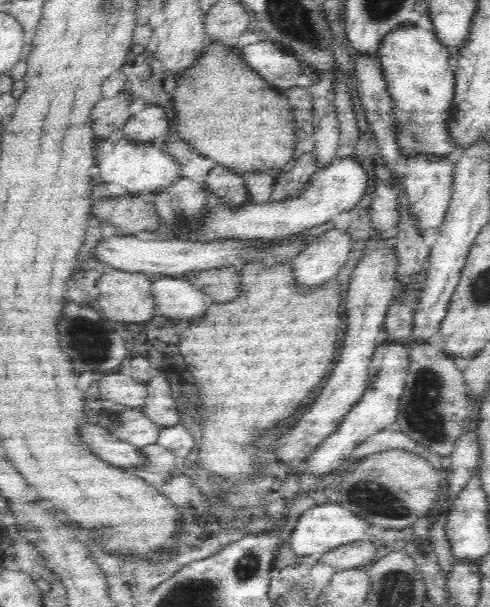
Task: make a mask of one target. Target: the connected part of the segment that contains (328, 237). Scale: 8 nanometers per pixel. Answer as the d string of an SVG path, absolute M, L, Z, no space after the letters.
M334 228L318 236L291 261L296 274L297 287L302 292L312 292L320 284L328 284L347 262L352 248L348 230Z

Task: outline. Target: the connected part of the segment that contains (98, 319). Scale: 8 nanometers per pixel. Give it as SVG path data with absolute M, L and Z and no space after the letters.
M71 300L64 301L62 318L58 324L60 348L64 348L64 352L68 352L70 360L72 360L72 372L76 376L80 376L84 372L94 372L98 377L118 368L120 364L124 365L123 360L126 358L124 346L126 344L124 344L122 336L108 324L108 320L104 320L105 317L98 310L99 308L94 308L94 306L88 308L88 306L78 306Z

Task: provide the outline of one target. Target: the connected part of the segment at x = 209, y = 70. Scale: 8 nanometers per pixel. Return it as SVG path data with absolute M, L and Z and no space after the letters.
M211 42L204 48L196 64L180 72L180 78L175 78L177 86L172 96L176 130L181 139L192 147L194 153L220 164L209 171L204 188L232 209L241 208L250 199L244 178L252 172L280 176L294 161L292 154L297 144L294 117L284 93L280 91L278 94L274 88L270 90L266 81L248 68L240 56L239 48L227 48L221 42Z

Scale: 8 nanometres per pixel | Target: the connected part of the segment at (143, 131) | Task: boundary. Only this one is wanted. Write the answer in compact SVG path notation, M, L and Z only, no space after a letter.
M146 106L126 121L123 138L132 144L153 144L168 132L167 115L161 106Z

